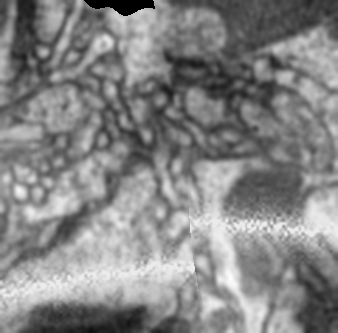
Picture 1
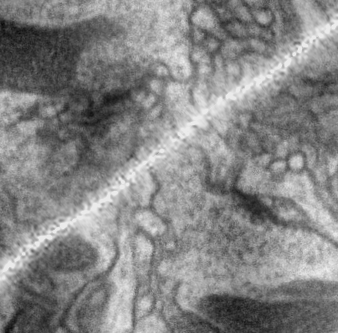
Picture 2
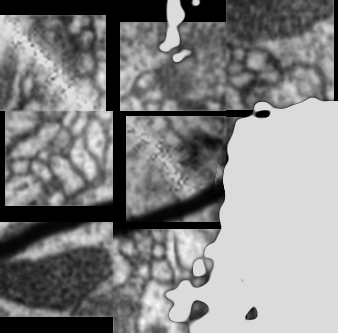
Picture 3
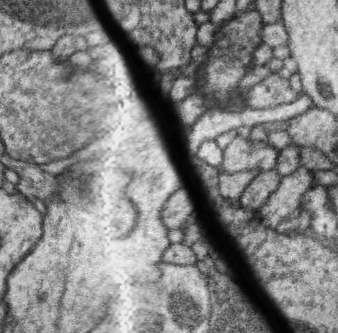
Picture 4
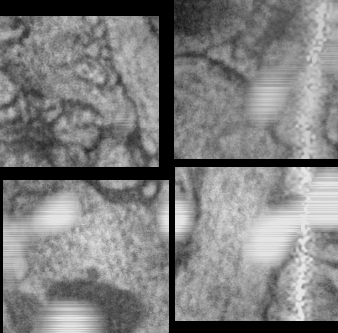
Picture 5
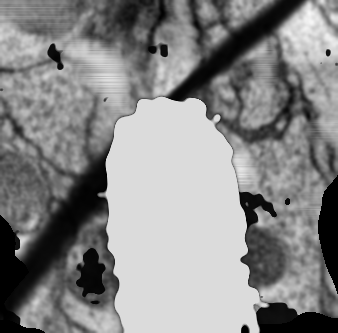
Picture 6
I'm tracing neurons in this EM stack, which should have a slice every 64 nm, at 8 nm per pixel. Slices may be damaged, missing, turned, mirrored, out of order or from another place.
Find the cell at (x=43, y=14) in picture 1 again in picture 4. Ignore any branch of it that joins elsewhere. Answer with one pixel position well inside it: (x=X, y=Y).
(x=267, y=4)

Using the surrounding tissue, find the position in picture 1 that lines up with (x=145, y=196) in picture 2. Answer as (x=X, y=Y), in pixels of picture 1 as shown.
(x=173, y=199)

